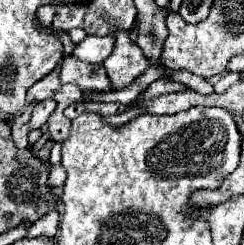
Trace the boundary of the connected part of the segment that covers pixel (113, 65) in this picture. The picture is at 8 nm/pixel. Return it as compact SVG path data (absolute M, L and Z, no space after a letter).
M127 31L119 33L119 37L115 41L115 49L113 49L113 53L109 55L109 59L103 65L107 69L111 85L115 89L127 87L135 77L145 73L149 67L163 68L161 63L149 61L137 45L131 45L131 41L127 37Z

